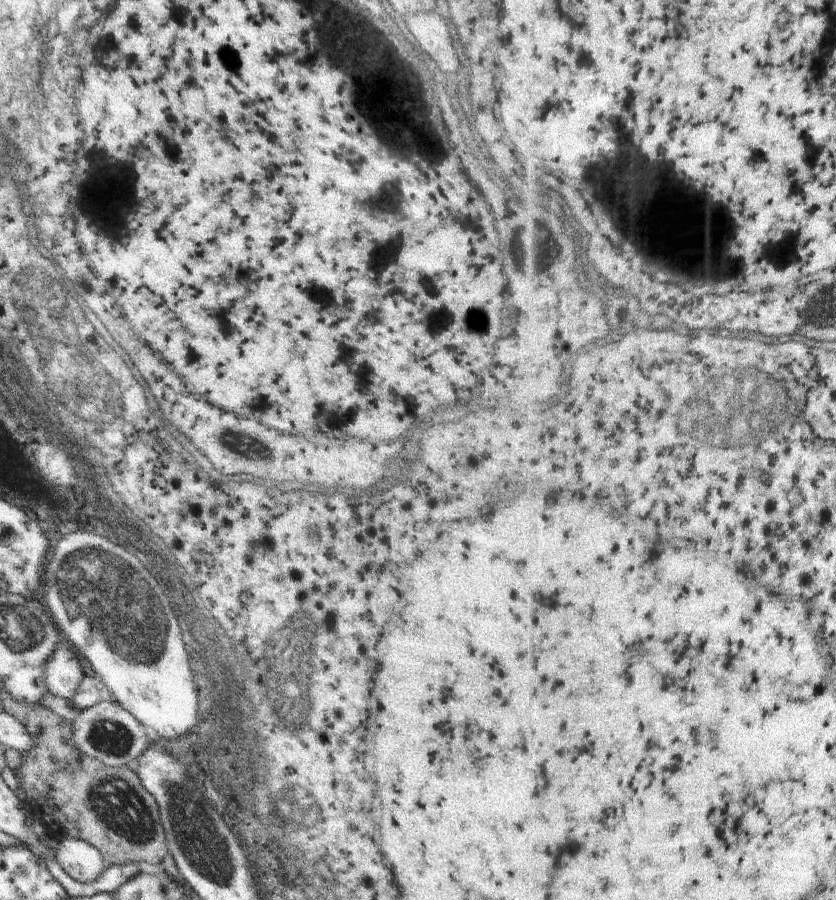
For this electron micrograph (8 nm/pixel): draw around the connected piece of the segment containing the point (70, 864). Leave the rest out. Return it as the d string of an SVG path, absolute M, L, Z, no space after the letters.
M58 839L59 848L55 850L57 858L54 859L66 871L66 874L81 883L93 883L107 869L104 866L104 857L97 848L82 839Z

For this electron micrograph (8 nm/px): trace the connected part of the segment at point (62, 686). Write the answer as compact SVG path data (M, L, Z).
M66 640L60 642L60 646L44 665L45 679L50 693L56 696L70 698L76 694L76 688L80 686L84 674L82 674L82 658L78 653L74 654L72 644L66 644Z

